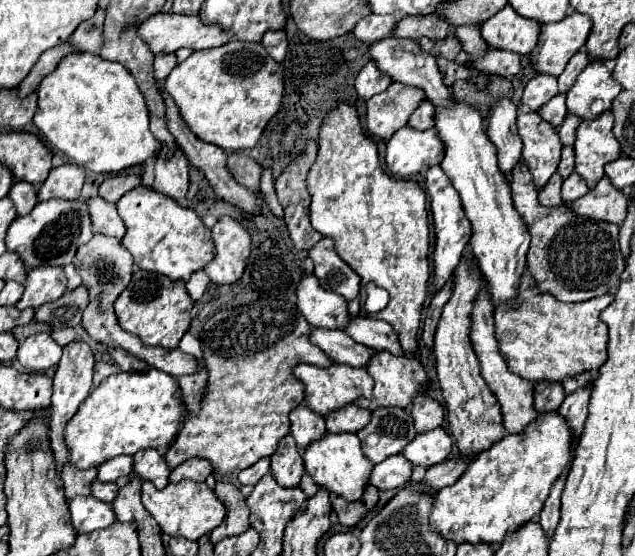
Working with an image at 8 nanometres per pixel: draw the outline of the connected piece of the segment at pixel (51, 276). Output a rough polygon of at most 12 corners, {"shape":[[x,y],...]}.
{"shape":[[32,268],[18,310],[56,302],[66,292],[62,268]]}

